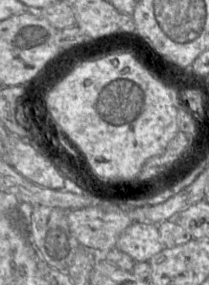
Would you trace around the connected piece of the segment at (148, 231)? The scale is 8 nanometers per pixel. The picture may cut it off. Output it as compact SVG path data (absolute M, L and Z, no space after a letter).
M133 222L119 236L116 247L130 255L136 262L148 261L163 250L158 224Z

